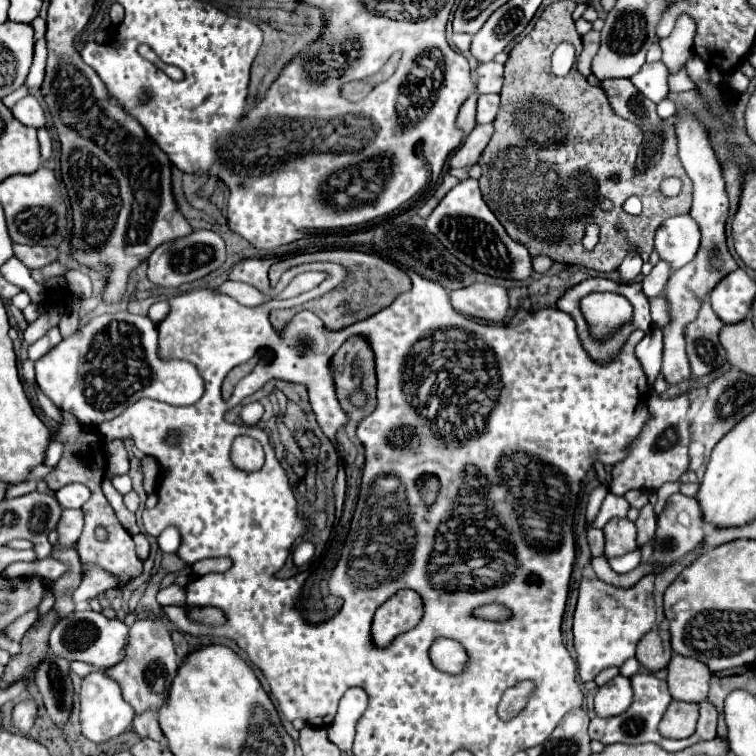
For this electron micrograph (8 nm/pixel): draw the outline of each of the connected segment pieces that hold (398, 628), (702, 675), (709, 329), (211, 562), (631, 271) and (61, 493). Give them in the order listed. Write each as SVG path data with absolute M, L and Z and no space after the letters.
M400 589L382 603L372 621L372 639L378 647L386 647L396 635L414 629L424 615L424 603L412 589Z
M672 655L668 665L668 689L670 695L678 701L700 703L708 695L708 681L712 673L708 667L698 663L696 659L688 659L682 655Z
M704 299L698 317L686 325L686 353L690 359L692 375L702 377L718 369L726 361L724 347L718 341L718 331L722 321L712 311L710 303Z
M216 557L216 559L202 559L198 563L192 565L192 571L196 571L198 575L206 575L206 573L222 573L226 569L230 569L232 559L228 557Z
M628 253L626 259L622 261L622 265L618 267L622 281L634 281L634 279L640 275L642 263L644 263L644 261L642 261L642 257L640 257L638 253Z
M66 485L66 487L58 489L56 499L62 507L80 509L90 499L90 489L86 485Z

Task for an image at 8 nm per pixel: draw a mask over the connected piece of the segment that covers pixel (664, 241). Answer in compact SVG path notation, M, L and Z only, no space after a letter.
M674 215L662 223L656 231L654 247L660 259L668 261L672 269L680 269L690 263L700 247L698 223L690 215Z

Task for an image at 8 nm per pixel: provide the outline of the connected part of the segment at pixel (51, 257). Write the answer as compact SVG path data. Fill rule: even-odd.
M14 245L14 255L28 267L28 269L40 269L52 261L56 261L58 251L54 247L44 245Z

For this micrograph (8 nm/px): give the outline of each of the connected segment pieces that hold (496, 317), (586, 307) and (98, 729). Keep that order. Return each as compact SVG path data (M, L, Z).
M472 283L452 291L450 303L462 315L502 323L508 311L508 291L494 283Z
M588 293L580 301L580 309L596 341L610 339L630 323L634 315L630 301L618 293Z
M92 671L84 681L82 681L82 691L80 691L80 725L82 725L82 735L94 743L106 743L120 733L124 733L134 719L134 709L122 699L120 687L102 675L102 671Z

